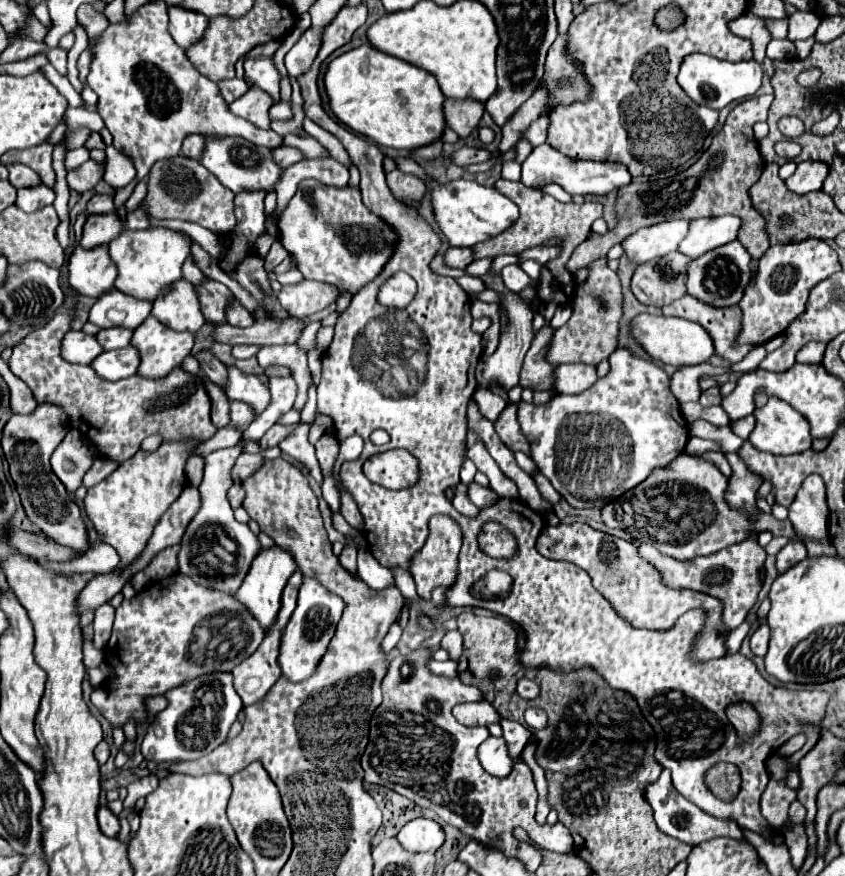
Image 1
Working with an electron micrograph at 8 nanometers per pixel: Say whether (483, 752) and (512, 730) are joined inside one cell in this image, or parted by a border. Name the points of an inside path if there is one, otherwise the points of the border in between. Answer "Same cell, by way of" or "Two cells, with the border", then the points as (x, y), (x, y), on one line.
Two cells, with the border (502, 737), (506, 741), (510, 756), (514, 757), (514, 759), (518, 759), (518, 761)

